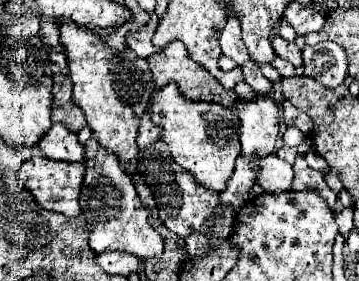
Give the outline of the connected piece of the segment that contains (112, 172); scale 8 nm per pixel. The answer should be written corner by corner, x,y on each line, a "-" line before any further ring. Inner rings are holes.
98,150
94,158
86,160
86,174
80,190
82,214
90,226
90,248
100,254
104,250
122,250
138,258
160,256
164,252
162,236
148,224
150,212
142,206
132,178
122,170
116,154

